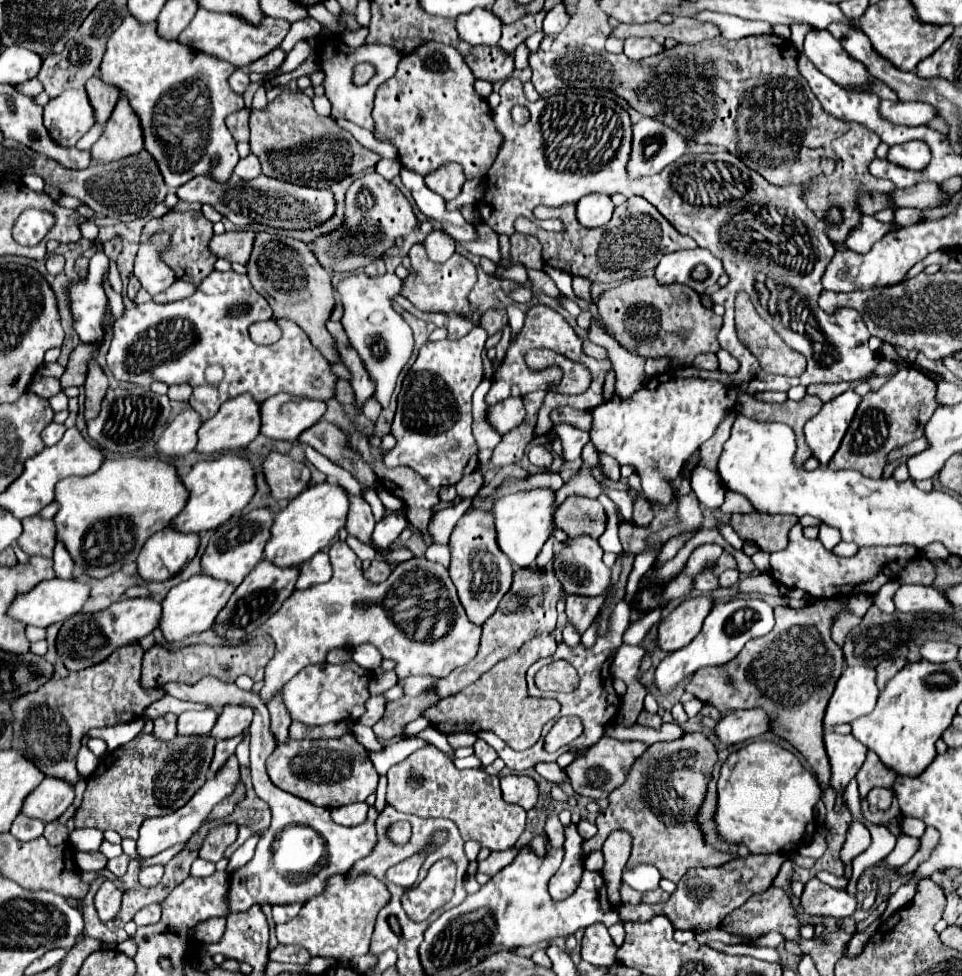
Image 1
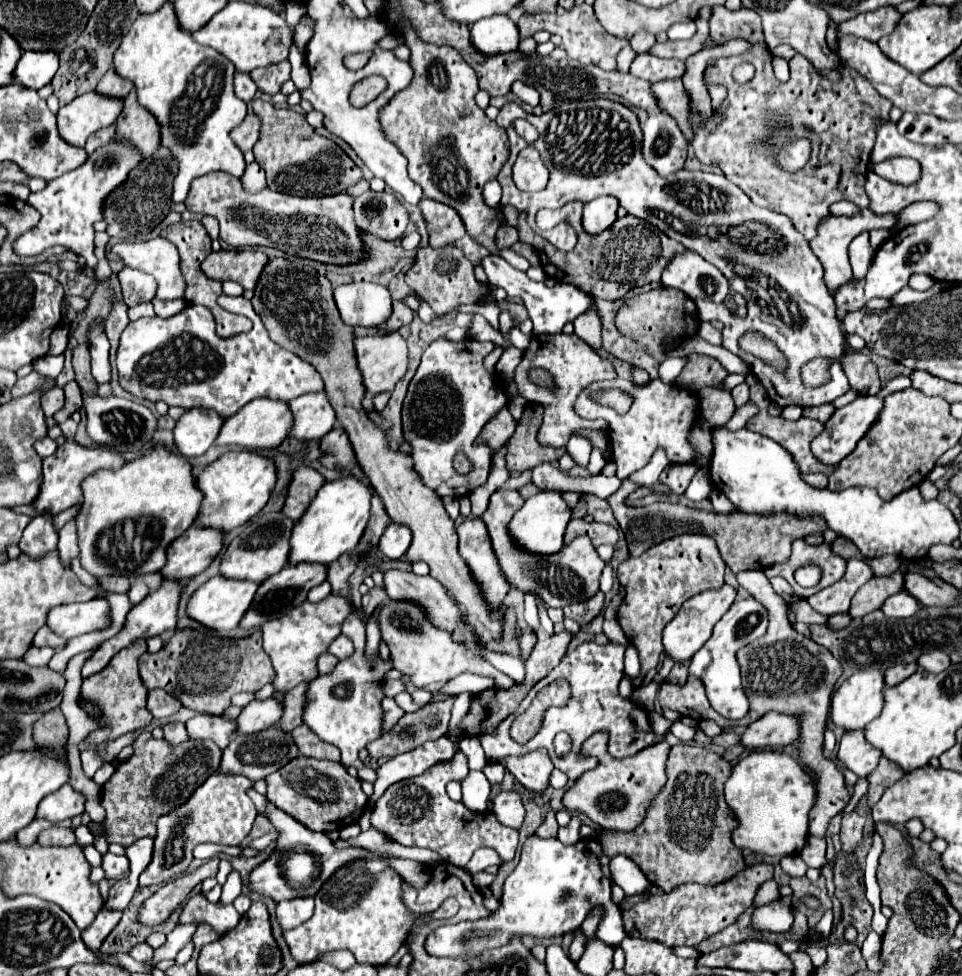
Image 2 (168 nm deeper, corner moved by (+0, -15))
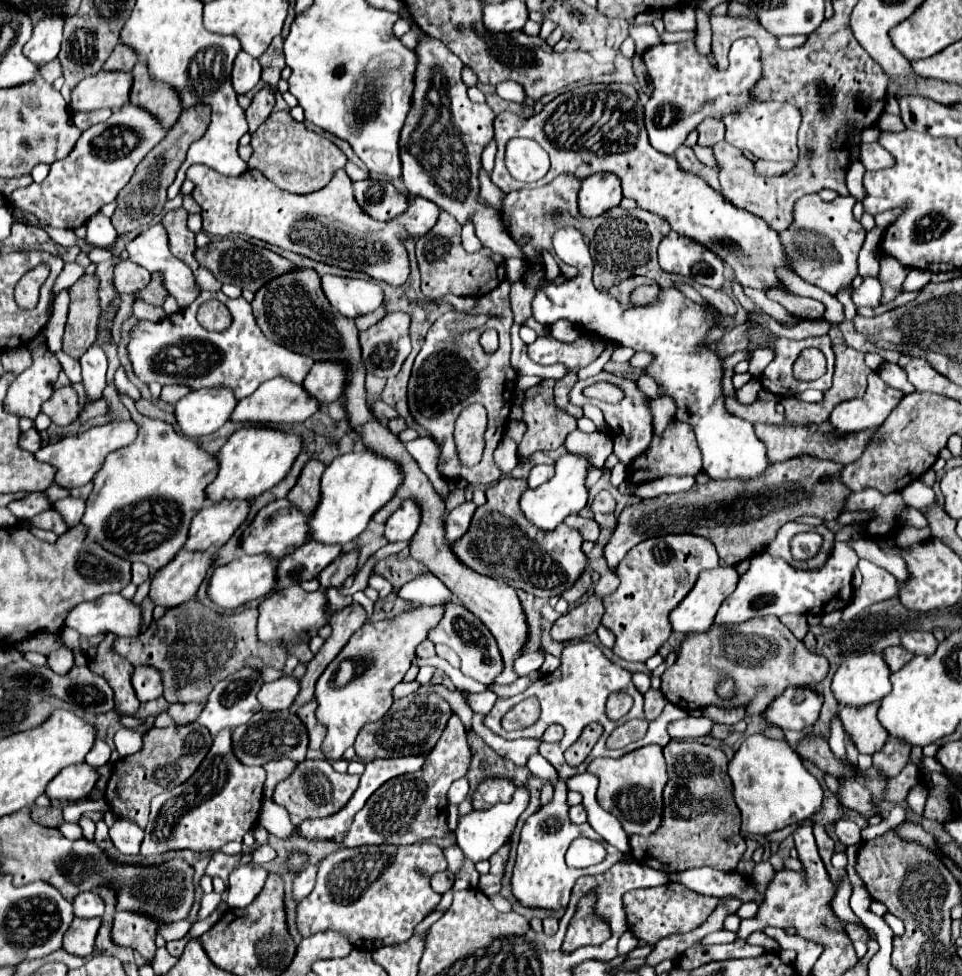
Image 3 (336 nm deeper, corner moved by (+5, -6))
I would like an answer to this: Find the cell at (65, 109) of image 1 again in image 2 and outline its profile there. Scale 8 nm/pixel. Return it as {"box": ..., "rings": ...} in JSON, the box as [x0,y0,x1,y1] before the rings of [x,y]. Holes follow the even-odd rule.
{"box":[58,92,122,148],"rings":[[[86,92],[58,110],[60,138],[82,148],[92,132],[114,124],[120,112],[122,100],[110,100],[106,96],[98,96],[98,92]]]}

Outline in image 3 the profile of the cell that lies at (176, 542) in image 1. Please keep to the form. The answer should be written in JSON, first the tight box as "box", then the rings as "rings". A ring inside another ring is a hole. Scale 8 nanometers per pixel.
{"box":[183,501,251,551],"rings":[[[227,501],[207,505],[201,509],[189,529],[189,537],[183,549],[187,551],[215,551],[223,547],[229,537],[241,527],[251,509],[251,501]]]}

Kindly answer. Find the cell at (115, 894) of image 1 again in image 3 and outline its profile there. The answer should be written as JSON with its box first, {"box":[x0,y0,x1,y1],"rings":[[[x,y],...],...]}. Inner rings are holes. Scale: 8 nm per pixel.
{"box":[63,919,101,957],"rings":[[[73,919],[69,925],[69,931],[63,935],[63,949],[71,955],[87,957],[93,951],[95,935],[101,925],[101,919]]]}

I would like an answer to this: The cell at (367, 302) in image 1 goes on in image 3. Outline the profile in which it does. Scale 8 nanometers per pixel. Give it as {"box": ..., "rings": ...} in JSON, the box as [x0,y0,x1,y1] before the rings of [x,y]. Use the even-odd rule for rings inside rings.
{"box":[321,275,383,315],"rings":[[[323,275],[321,287],[331,307],[341,315],[365,315],[383,303],[383,289],[375,281]]]}

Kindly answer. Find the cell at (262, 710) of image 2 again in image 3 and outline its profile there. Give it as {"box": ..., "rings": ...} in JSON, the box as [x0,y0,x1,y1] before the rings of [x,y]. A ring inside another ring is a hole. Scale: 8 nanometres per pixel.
{"box":[259,675,299,711],"rings":[[[293,675],[281,677],[277,681],[265,683],[259,691],[259,699],[265,711],[281,711],[281,709],[289,709],[295,701],[295,697],[299,695],[299,679],[295,679]]]}

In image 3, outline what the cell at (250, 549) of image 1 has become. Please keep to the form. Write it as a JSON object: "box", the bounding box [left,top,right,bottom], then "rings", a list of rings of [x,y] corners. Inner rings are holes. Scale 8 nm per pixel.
{"box":[241,499,309,559],"rings":[[[277,499],[269,505],[265,505],[253,519],[251,523],[251,531],[243,535],[241,539],[241,549],[247,555],[259,555],[259,553],[267,553],[275,559],[283,559],[285,555],[289,555],[291,551],[295,551],[299,545],[303,545],[309,539],[309,517],[303,515],[301,511],[297,511],[297,507],[289,501],[289,499]]]}

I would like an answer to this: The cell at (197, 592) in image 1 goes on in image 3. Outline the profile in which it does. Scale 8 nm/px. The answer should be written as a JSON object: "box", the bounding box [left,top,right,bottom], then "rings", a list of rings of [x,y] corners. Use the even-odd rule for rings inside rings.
{"box":[207,555,279,611],"rings":[[[243,555],[213,571],[207,593],[209,593],[211,601],[217,607],[221,607],[223,611],[237,611],[245,603],[249,603],[253,599],[261,599],[261,597],[273,593],[273,589],[277,589],[277,563],[279,561],[269,555]]]}

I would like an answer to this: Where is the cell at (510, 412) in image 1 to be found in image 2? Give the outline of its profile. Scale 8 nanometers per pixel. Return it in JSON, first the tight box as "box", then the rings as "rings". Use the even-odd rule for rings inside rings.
{"box":[508,396,526,422],"rings":[[[522,396],[510,398],[510,402],[508,402],[508,408],[510,408],[510,414],[514,416],[514,420],[516,420],[516,422],[520,420],[520,416],[522,416],[522,412],[524,412],[524,406],[526,406],[526,400],[524,400]]]}

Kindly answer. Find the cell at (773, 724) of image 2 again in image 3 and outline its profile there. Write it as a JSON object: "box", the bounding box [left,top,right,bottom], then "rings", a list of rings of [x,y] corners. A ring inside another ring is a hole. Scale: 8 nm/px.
{"box":[765,687,823,729],"rings":[[[789,687],[765,711],[765,721],[781,729],[811,729],[819,717],[823,695],[811,687]]]}

